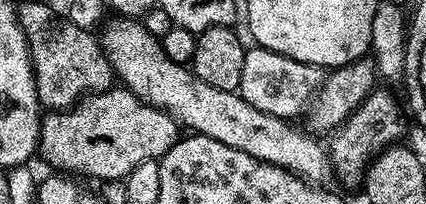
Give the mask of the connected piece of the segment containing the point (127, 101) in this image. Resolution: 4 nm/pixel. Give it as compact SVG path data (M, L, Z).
M112 85L105 91L97 91L80 98L70 109L55 109L42 116L39 125L38 154L43 154L45 162L51 169L63 173L80 171L83 175L92 175L96 181L105 179L126 179L127 174L141 161L162 158L162 155L176 143L179 138L179 126L166 111L159 110L145 101L141 101L122 85Z

